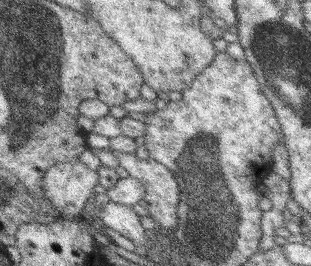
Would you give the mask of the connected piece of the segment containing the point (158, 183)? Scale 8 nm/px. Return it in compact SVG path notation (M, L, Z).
M112 151L118 165L124 168L129 178L142 183L143 196L138 202L158 228L174 230L177 224L176 206L180 190L172 172L151 158L139 159L134 154Z

